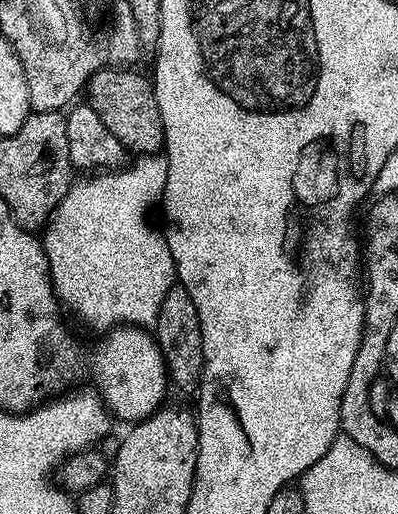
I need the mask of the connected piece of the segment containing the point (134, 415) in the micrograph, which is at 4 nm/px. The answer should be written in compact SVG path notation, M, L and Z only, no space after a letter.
M119 325L103 334L98 343L98 348L94 351L94 383L103 403L106 404L106 410L111 416L129 421L146 419L163 406L168 388L168 376L166 374L166 362L162 359L162 350L158 348L158 340L149 330L133 325Z

